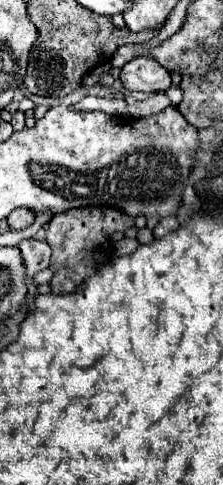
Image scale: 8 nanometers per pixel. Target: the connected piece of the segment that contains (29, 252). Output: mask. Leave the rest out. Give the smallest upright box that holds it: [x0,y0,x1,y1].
[18,240,50,288]

